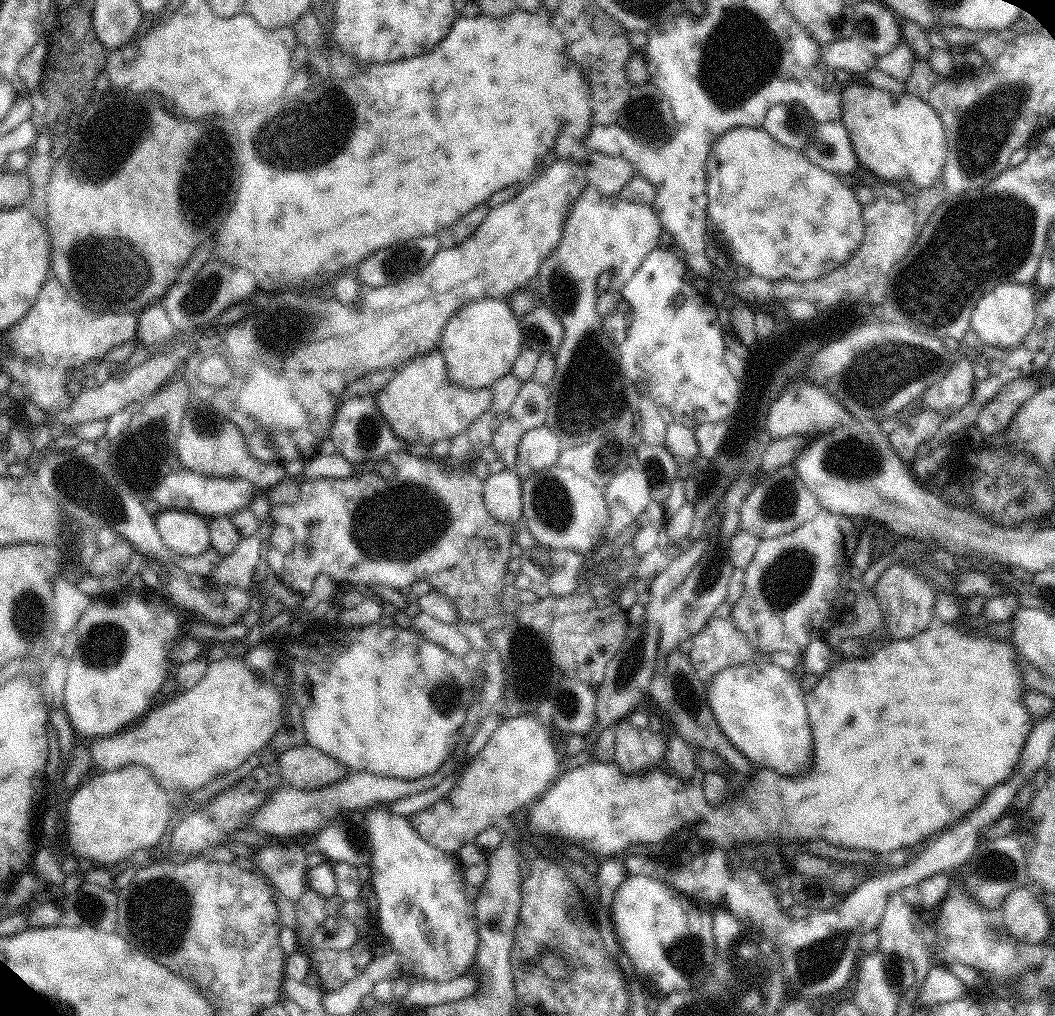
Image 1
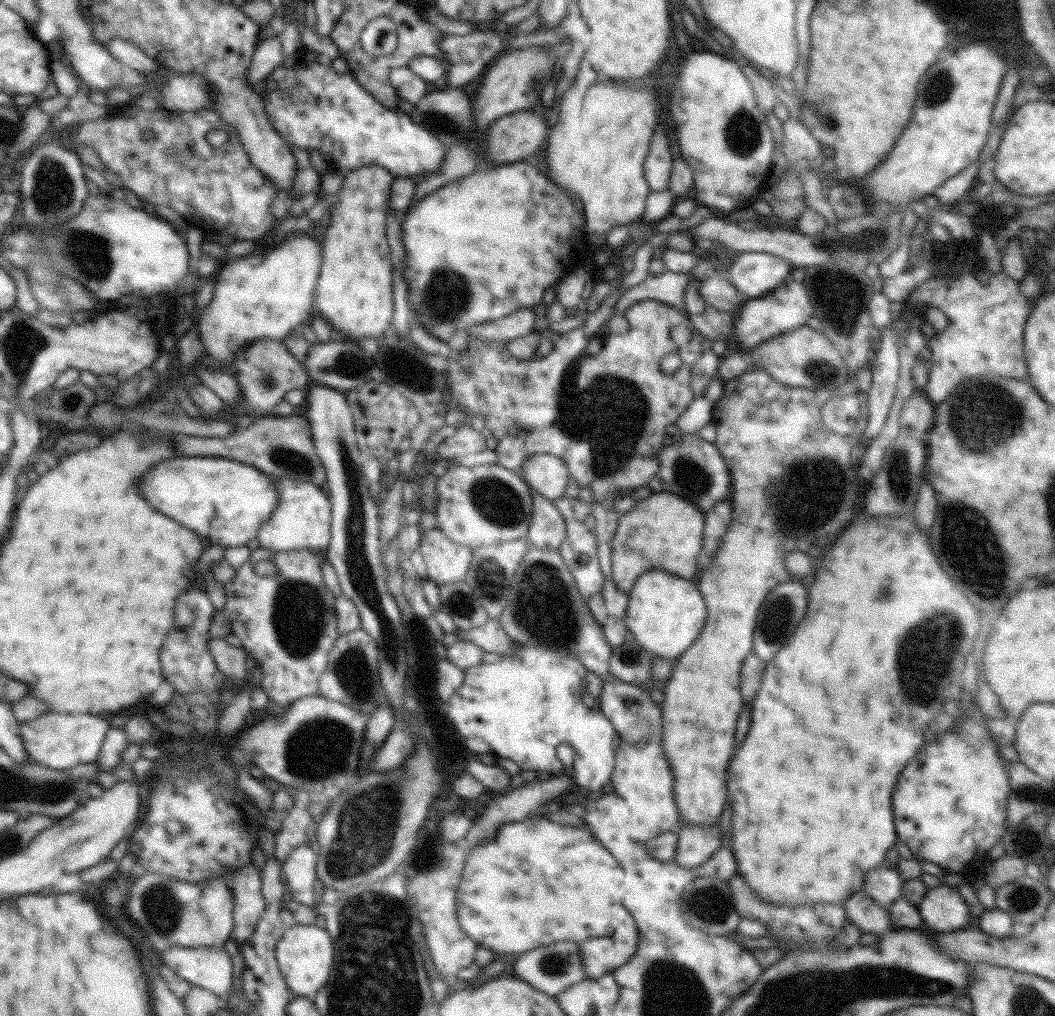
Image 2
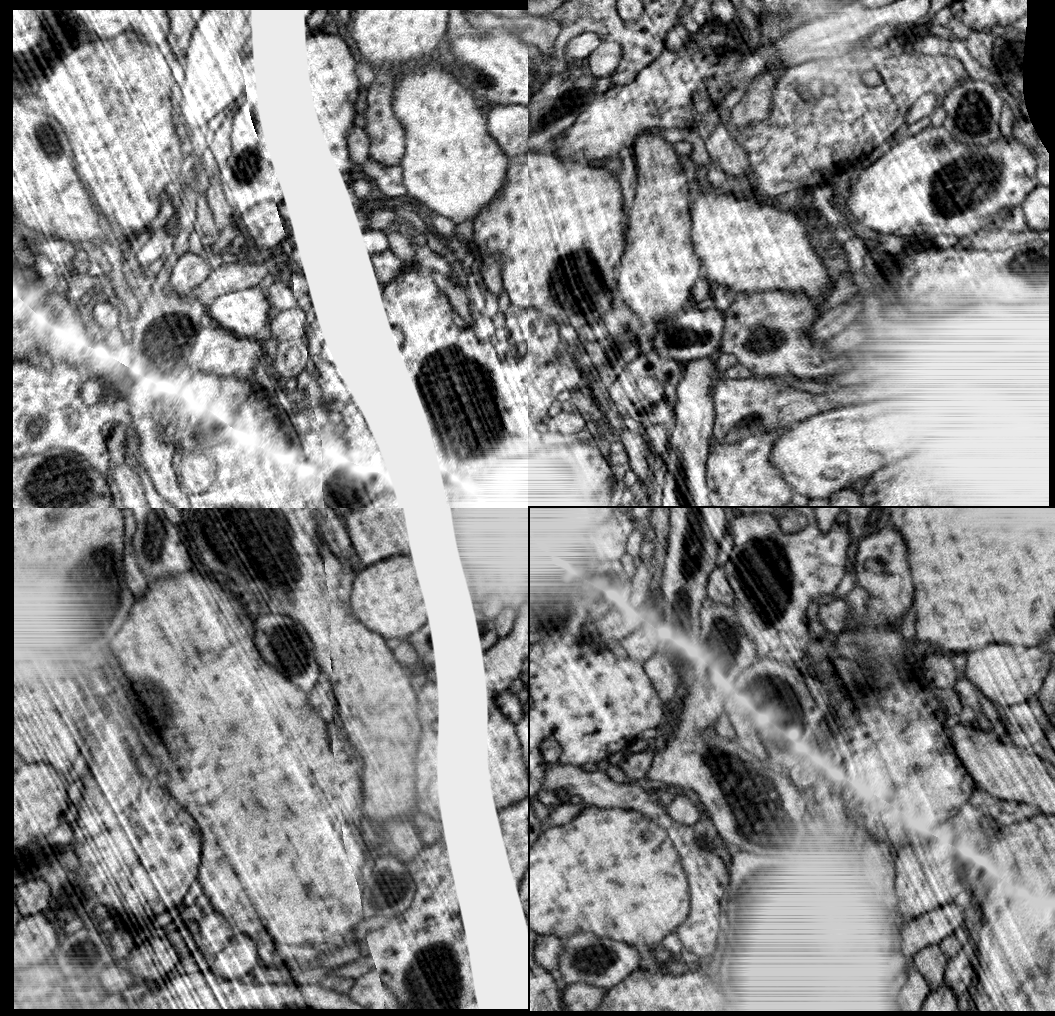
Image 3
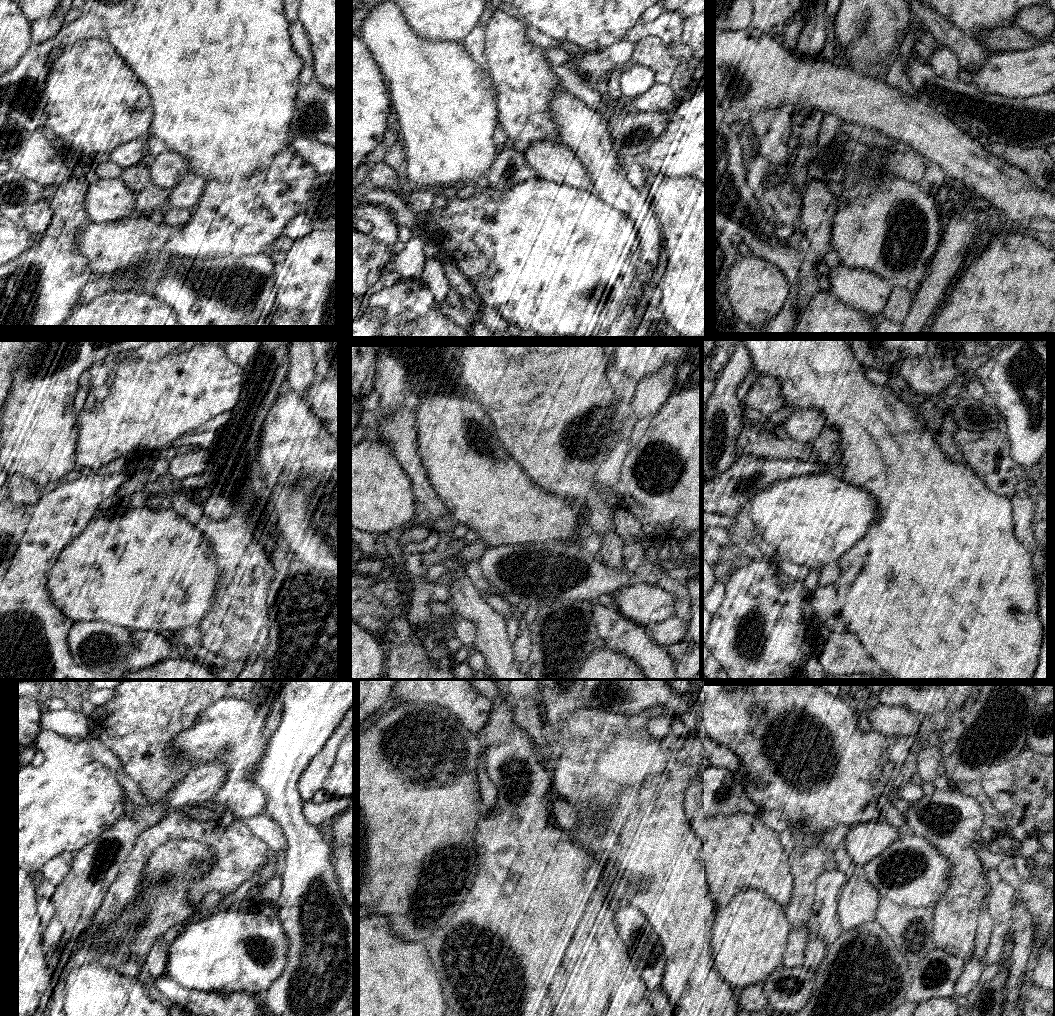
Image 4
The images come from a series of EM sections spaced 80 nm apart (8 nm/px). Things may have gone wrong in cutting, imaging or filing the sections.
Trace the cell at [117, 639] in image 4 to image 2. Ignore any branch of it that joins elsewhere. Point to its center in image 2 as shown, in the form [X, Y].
[598, 955]

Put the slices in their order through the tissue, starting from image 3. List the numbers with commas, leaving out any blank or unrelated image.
3, 2, 1, 4

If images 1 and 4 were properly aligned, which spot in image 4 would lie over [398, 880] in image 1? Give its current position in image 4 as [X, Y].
[688, 132]

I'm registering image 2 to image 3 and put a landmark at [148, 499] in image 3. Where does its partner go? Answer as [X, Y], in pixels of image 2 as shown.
[895, 434]

